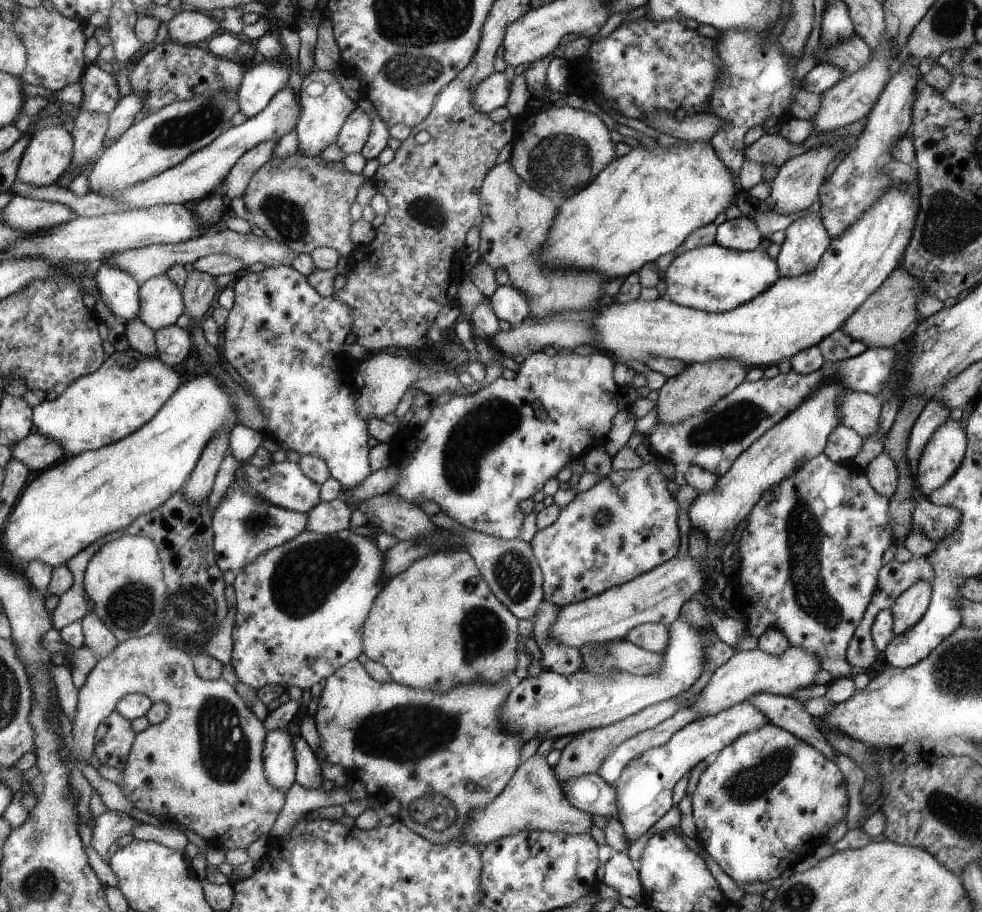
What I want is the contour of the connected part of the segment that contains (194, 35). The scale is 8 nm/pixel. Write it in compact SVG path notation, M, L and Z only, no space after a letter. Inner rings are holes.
M184 11L168 21L167 40L176 41L183 45L195 45L204 40L220 26L216 20L196 11Z

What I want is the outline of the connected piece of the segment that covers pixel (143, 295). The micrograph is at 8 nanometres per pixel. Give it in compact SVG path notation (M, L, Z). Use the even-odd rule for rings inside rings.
M165 274L149 278L146 282L139 285L139 299L141 304L139 319L155 331L165 326L174 325L176 319L185 312L185 301L182 291L177 283L170 280Z

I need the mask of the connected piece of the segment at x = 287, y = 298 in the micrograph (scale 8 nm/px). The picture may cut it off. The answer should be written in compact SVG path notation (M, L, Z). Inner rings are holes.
M291 265L266 267L259 273L249 273L238 277L232 284L235 303L229 310L225 326L222 328L224 343L220 348L224 363L232 366L250 386L250 394L263 410L266 419L262 433L268 438L282 442L282 448L295 450L300 455L321 456L328 465L331 476L346 489L356 488L370 478L370 458L368 458L368 424L354 406L354 394L358 388L352 378L346 376L349 368L359 370L359 365L350 356L340 356L340 346L347 340L353 328L351 307L334 296L321 295L308 278L294 270Z

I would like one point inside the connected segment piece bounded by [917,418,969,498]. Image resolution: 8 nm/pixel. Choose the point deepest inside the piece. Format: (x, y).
(942, 456)

